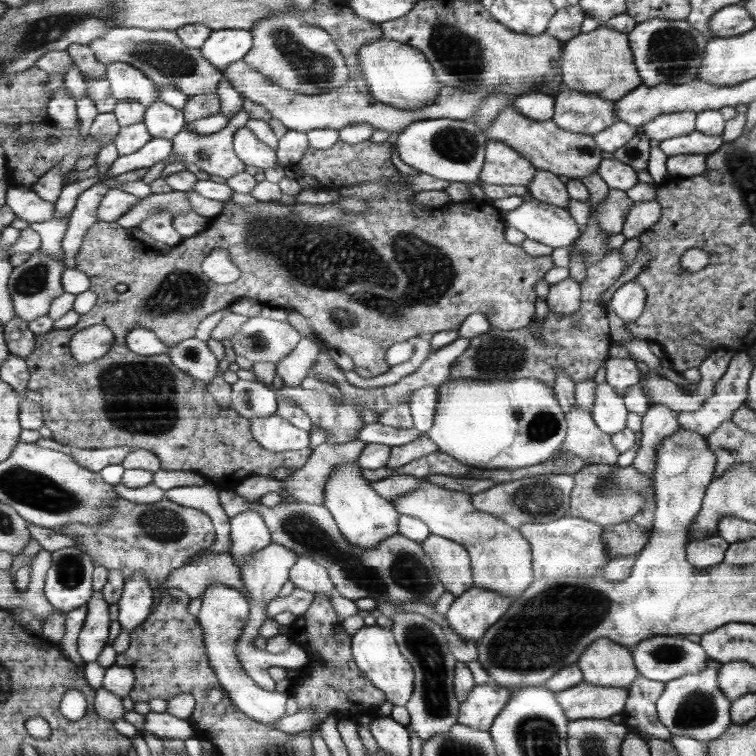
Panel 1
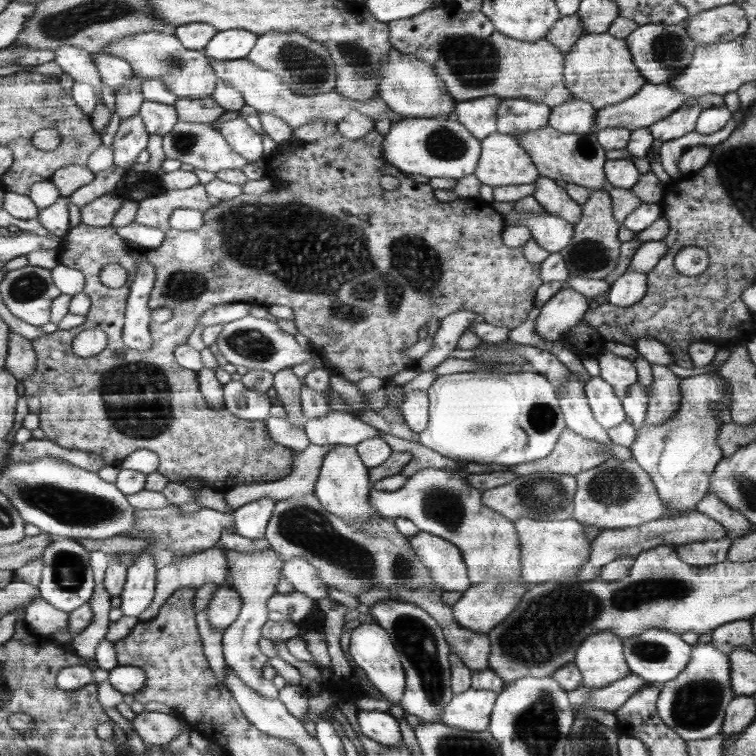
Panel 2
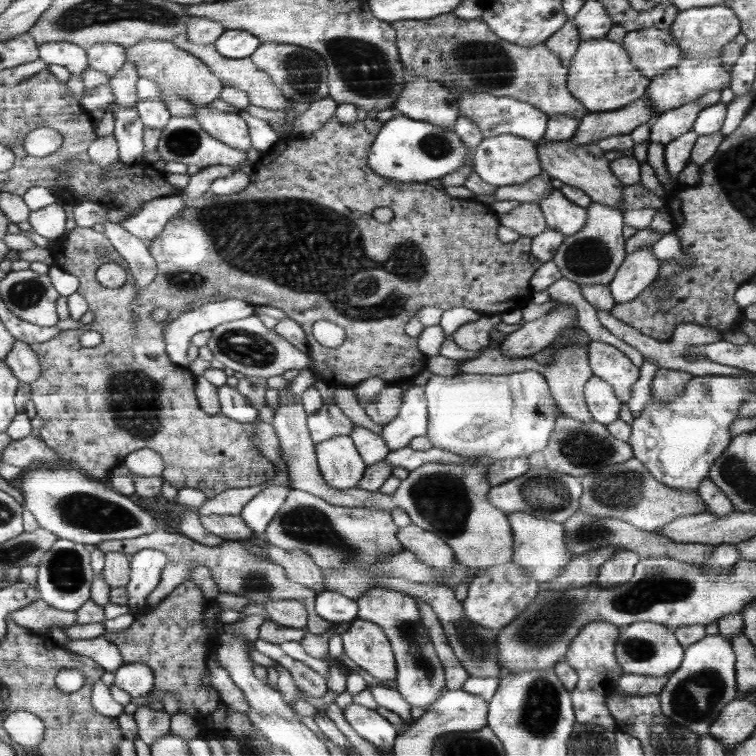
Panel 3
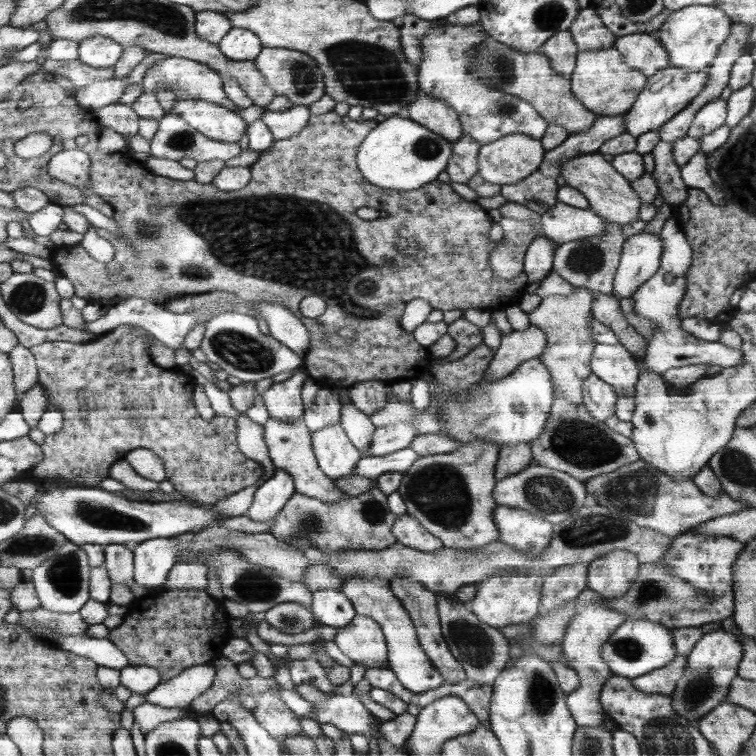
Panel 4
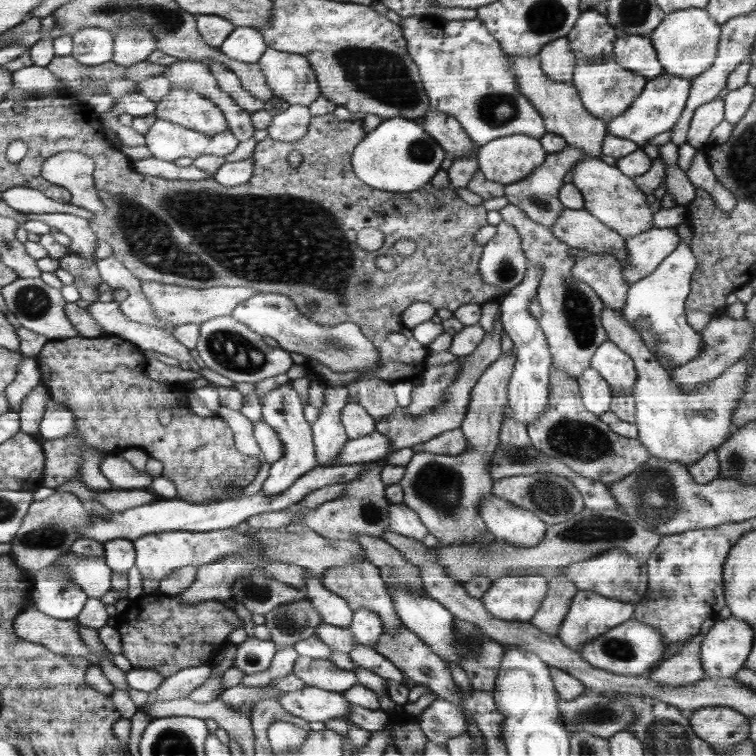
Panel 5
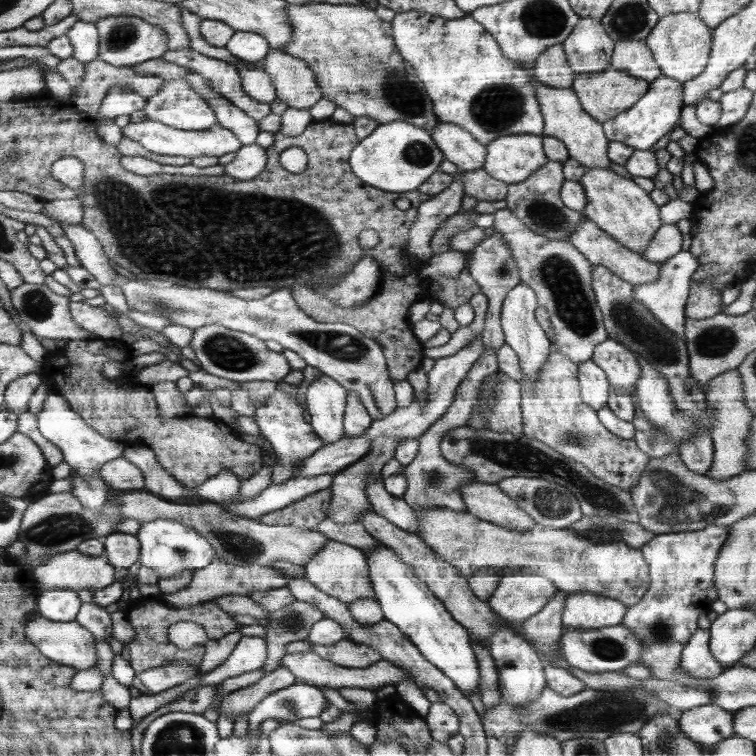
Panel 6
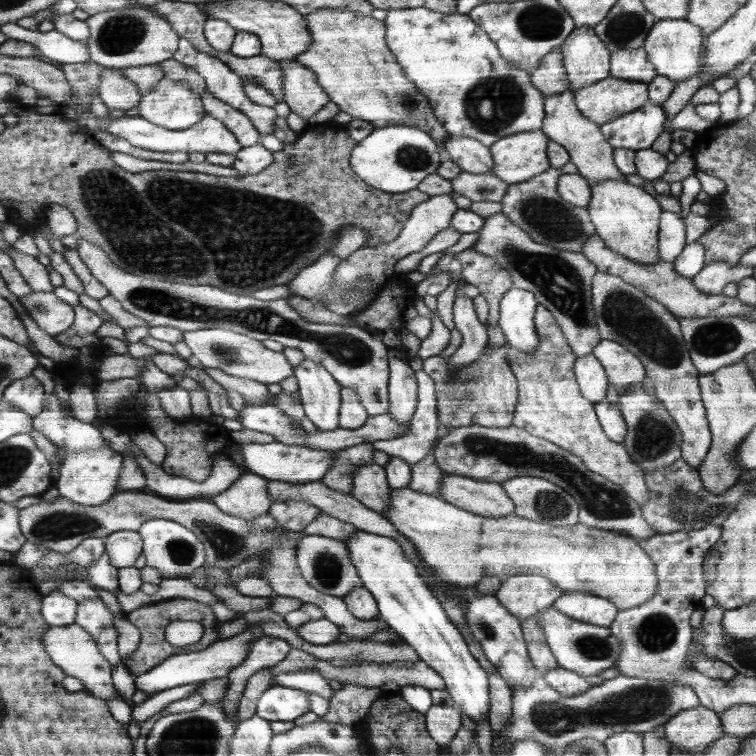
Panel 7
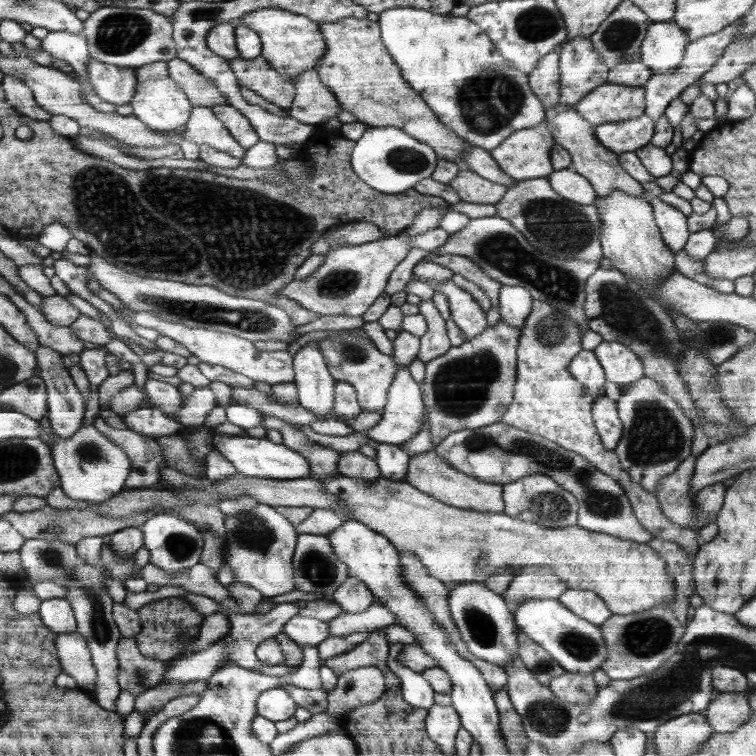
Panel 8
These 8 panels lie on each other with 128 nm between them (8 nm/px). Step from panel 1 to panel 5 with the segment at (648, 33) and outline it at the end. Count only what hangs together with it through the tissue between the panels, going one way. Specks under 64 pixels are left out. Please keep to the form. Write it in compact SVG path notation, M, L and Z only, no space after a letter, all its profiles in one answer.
M647 35L618 37L614 46L615 59L628 71L640 73L648 81L665 73L652 39Z

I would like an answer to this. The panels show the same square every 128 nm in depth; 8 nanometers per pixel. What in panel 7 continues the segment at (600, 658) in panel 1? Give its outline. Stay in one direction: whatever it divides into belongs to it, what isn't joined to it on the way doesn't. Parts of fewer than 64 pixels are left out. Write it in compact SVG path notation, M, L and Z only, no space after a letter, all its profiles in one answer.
M578 591L564 592L552 603L552 607L572 620L605 627L615 622L620 611L616 604L606 597Z

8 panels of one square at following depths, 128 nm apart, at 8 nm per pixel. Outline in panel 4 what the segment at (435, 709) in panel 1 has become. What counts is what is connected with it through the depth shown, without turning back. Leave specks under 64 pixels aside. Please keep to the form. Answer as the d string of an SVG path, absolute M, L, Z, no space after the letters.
M357 576L344 577L344 584L342 584L340 591L354 603L354 608L358 616L368 616L382 626L384 636L387 639L388 663L394 671L394 674L396 674L397 679L401 682L400 687L402 692L412 690L412 693L420 694L443 686L445 680L442 674L440 674L438 669L434 666L431 657L424 652L423 645L419 642L414 620L412 620L412 616L410 612L408 612L407 607L403 604L403 601L392 592L388 578L368 578L367 580L362 580Z

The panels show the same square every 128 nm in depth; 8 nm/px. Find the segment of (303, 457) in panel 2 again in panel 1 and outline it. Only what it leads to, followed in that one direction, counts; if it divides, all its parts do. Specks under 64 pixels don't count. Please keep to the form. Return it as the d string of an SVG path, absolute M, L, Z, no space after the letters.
M354 439L352 442L344 442L344 444L334 444L334 446L328 446L325 442L316 446L310 452L310 458L301 466L298 470L295 470L294 474L286 480L278 480L274 477L254 475L252 477L246 477L239 481L234 487L235 494L238 494L248 501L259 501L267 492L277 492L288 489L288 496L292 495L292 498L296 498L298 501L302 501L310 504L324 504L324 488L326 488L326 482L330 478L332 471L336 470L337 465L342 463L357 461L364 446L367 442L363 440Z

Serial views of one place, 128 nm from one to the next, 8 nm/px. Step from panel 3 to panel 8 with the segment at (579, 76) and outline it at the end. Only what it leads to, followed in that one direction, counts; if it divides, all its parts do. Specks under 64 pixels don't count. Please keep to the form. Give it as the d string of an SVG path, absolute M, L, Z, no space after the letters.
M606 82L580 99L576 103L576 111L599 126L640 117L646 108L644 100L644 87Z

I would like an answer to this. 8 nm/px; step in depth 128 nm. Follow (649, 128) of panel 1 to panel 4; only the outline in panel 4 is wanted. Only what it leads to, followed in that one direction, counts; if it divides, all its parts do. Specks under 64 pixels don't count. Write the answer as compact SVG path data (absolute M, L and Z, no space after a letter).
M733 22L731 36L728 36L723 46L719 48L719 54L716 55L714 62L711 63L709 68L711 78L708 79L707 86L679 114L674 115L672 119L664 123L664 126L656 130L661 141L673 143L680 137L686 136L698 112L707 103L720 99L722 90L728 86L734 63L744 52L744 46L750 31L751 29L748 26Z

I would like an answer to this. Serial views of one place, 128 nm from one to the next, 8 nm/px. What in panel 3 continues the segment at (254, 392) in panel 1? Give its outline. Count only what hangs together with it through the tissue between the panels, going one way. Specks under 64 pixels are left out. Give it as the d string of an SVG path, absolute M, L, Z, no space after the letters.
M224 385L218 387L218 399L221 414L237 422L254 423L259 419L259 409L249 404L246 396L238 393L236 387Z

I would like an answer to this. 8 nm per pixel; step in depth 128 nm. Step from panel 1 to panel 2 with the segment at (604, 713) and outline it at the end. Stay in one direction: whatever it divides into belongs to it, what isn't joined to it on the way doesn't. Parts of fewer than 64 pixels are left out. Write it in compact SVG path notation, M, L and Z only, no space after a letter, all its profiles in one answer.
M631 673L624 676L624 679L616 680L606 687L592 688L580 685L578 688L568 691L568 697L571 700L572 712L577 716L584 706L594 706L596 710L606 710L614 712L618 710L630 696L644 685L653 684L647 682L641 676Z

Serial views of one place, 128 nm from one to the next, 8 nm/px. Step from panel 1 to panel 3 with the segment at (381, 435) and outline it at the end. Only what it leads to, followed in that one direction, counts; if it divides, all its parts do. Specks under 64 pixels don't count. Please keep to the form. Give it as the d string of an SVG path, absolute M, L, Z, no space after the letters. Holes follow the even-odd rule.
M533 370L516 372L512 375L489 375L460 373L444 376L433 374L424 384L427 397L427 412L430 422L427 426L427 440L434 448L448 450L468 457L484 457L490 461L530 456L544 450L551 440L561 413L558 402L552 396L550 382L543 373ZM334 403L324 405L318 412L310 414L307 420L307 427L315 444L330 440L334 436L350 436L355 425Z

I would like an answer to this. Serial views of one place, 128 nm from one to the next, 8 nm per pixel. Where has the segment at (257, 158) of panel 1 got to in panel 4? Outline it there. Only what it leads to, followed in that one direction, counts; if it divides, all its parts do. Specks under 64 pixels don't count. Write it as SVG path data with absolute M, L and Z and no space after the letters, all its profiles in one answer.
M178 97L170 113L180 115L208 138L234 144L240 142L248 125L239 113L208 100L182 100Z

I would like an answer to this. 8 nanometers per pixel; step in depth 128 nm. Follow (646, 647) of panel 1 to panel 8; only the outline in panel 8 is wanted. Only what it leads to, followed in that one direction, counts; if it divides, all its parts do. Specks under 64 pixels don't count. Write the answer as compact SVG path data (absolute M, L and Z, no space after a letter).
M559 599L526 600L518 604L513 612L519 631L524 631L528 638L544 647L565 671L591 674L594 670L603 667L604 660L607 660L607 648L599 625L576 616L571 609L560 604Z

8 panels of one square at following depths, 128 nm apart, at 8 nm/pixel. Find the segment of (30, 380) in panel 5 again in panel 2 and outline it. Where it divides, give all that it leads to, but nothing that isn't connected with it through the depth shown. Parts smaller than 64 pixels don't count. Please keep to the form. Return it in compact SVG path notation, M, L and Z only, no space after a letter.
M12 331L10 349L6 369L13 372L19 380L25 380L38 371L39 355L33 341Z

